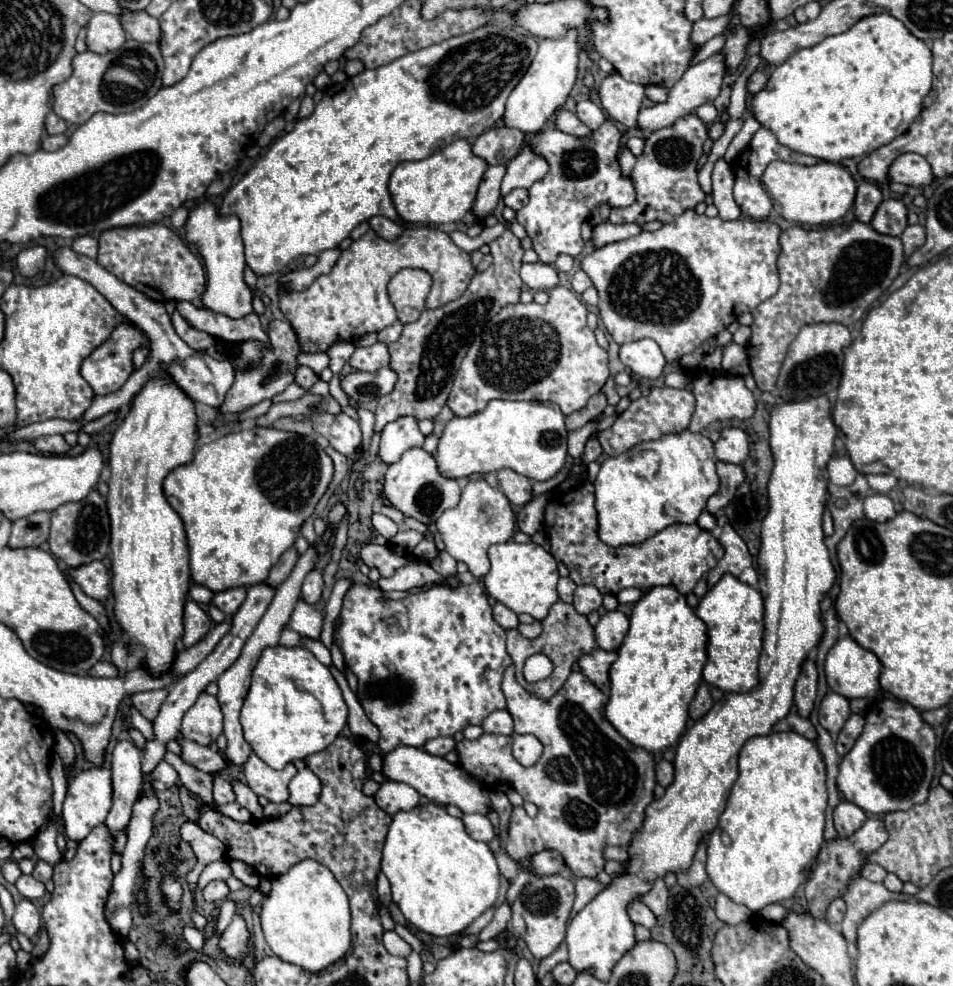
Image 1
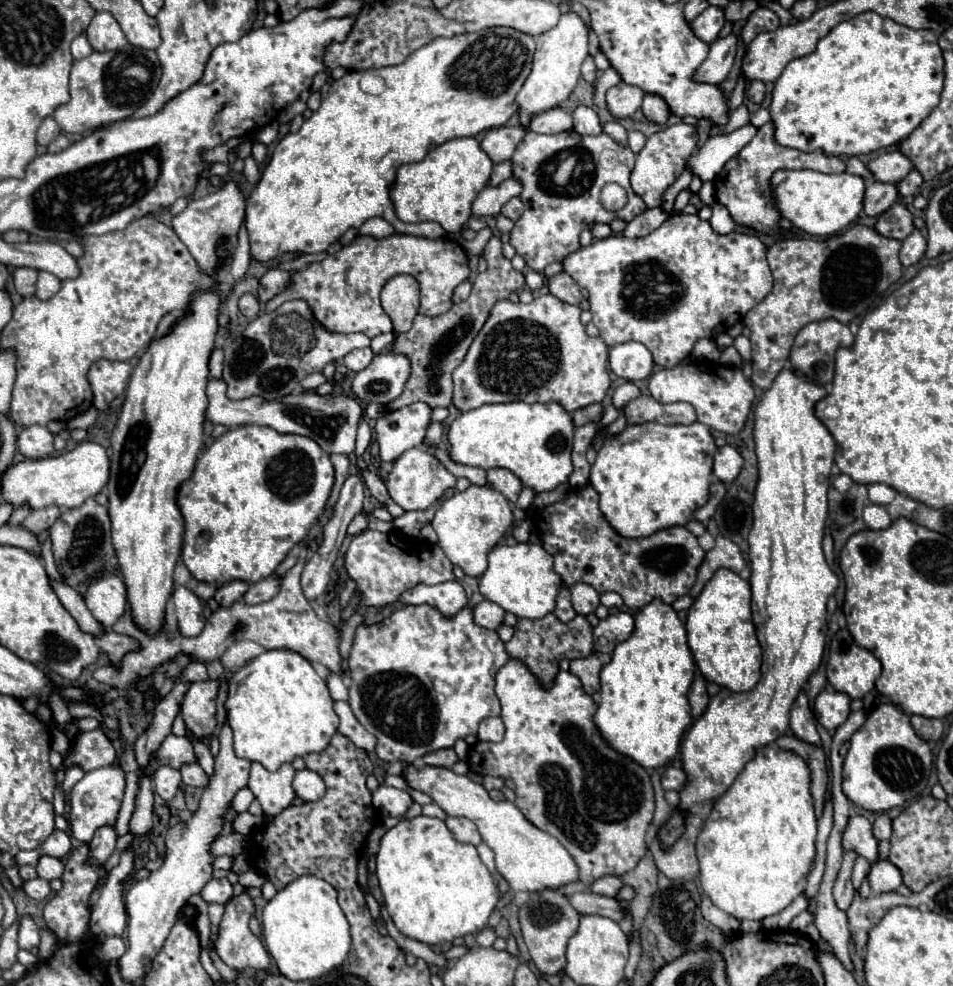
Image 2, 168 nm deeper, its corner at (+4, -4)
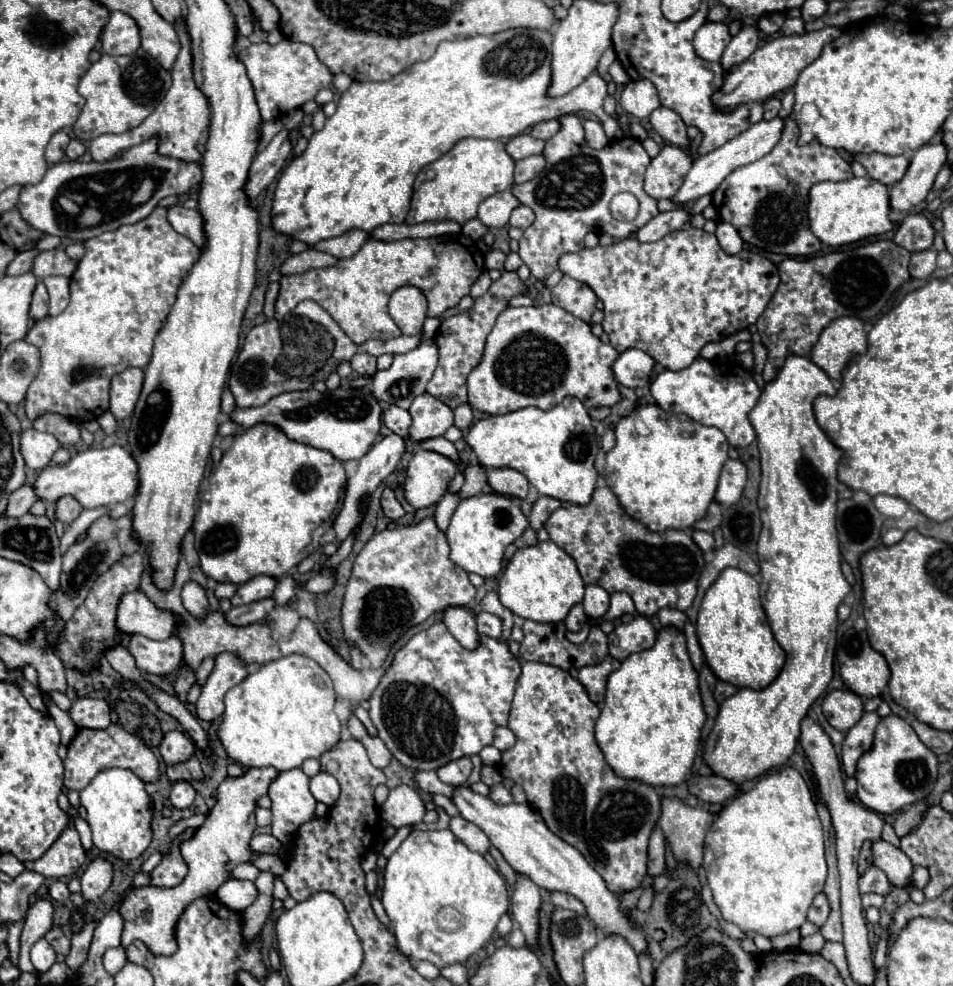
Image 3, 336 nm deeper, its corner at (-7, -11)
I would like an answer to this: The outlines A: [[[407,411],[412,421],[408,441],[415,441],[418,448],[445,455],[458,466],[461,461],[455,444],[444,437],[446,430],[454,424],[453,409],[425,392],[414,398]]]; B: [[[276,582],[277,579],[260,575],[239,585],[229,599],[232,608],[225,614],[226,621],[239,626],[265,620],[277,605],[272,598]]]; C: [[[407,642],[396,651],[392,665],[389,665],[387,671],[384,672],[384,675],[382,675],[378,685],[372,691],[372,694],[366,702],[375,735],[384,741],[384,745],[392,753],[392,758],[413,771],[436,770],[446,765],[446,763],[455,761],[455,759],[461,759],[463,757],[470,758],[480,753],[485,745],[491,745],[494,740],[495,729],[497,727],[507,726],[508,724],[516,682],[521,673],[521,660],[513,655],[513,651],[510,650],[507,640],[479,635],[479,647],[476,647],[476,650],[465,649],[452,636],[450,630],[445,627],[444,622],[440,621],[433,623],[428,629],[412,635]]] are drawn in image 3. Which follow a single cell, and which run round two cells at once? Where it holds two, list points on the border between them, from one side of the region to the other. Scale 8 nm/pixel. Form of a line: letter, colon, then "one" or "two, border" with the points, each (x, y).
A: two, border (443, 436), (428, 438), (417, 446)
B: two, border (271, 597), (260, 598), (253, 602), (232, 607)
C: one

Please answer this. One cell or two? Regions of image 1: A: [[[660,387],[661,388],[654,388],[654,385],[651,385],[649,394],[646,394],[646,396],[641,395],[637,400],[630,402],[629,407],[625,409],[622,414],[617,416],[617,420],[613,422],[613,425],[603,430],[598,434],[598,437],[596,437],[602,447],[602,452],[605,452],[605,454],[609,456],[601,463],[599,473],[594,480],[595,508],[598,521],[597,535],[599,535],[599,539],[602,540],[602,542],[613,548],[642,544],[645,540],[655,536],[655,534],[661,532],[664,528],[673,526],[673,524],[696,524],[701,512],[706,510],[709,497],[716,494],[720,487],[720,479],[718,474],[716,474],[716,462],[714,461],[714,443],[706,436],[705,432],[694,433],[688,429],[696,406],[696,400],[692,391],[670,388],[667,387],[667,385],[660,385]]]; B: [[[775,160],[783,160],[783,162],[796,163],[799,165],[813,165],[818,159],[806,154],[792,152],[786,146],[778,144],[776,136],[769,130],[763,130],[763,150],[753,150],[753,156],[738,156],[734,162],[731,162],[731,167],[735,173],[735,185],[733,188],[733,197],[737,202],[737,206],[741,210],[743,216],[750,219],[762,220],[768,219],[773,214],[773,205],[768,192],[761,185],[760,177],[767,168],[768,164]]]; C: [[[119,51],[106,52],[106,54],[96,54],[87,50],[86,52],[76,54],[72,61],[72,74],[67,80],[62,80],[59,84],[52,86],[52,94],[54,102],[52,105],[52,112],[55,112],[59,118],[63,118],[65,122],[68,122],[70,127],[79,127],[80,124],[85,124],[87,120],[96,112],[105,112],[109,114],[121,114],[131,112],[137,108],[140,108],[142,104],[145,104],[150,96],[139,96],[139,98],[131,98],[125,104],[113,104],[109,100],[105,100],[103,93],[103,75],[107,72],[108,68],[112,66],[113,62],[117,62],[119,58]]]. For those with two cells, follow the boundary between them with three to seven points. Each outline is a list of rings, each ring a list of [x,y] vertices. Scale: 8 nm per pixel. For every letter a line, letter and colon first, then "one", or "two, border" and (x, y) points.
A: two, border (687, 429), (679, 433), (666, 433), (657, 439), (641, 441), (626, 451), (609, 457)
B: one
C: one

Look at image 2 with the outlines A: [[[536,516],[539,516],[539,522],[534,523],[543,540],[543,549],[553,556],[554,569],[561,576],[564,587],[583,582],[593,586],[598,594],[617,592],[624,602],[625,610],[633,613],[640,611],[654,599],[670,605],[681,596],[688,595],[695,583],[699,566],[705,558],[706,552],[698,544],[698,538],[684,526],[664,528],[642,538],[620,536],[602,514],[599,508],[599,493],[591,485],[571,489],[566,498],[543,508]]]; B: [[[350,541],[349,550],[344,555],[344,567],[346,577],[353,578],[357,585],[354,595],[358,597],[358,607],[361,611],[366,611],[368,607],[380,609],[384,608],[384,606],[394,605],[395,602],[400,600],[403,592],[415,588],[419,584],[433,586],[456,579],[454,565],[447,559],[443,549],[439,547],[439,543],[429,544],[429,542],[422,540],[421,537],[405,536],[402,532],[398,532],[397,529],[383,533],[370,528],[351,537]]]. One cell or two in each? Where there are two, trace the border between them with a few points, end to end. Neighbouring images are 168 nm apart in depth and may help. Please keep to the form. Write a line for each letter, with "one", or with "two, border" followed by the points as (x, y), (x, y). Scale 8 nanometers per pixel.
A: one
B: one

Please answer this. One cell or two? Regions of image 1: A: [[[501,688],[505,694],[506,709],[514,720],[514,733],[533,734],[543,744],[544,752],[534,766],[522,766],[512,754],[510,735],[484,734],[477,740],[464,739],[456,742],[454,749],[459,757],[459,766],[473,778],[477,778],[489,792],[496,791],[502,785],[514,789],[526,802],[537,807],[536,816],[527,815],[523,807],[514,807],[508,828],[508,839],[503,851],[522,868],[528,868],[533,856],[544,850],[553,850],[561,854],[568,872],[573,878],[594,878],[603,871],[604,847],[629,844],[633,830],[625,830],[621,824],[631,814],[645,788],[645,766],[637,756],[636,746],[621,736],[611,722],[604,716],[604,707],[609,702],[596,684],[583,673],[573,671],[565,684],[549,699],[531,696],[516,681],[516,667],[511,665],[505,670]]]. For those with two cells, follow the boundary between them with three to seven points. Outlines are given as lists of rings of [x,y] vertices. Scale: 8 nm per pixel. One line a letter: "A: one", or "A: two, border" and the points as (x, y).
A: one

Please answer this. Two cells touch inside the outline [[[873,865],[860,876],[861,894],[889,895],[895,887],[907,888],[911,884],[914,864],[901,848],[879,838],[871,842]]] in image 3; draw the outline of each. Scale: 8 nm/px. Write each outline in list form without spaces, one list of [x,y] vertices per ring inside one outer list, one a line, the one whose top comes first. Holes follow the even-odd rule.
[[[879,838],[871,842],[873,865],[879,867],[888,876],[889,882],[899,888],[907,888],[911,884],[914,864],[901,848],[894,847]]]
[[[872,865],[860,876],[859,890],[861,894],[875,893],[885,897],[893,891],[892,889],[895,889],[893,882],[889,882],[888,876],[879,867]]]

